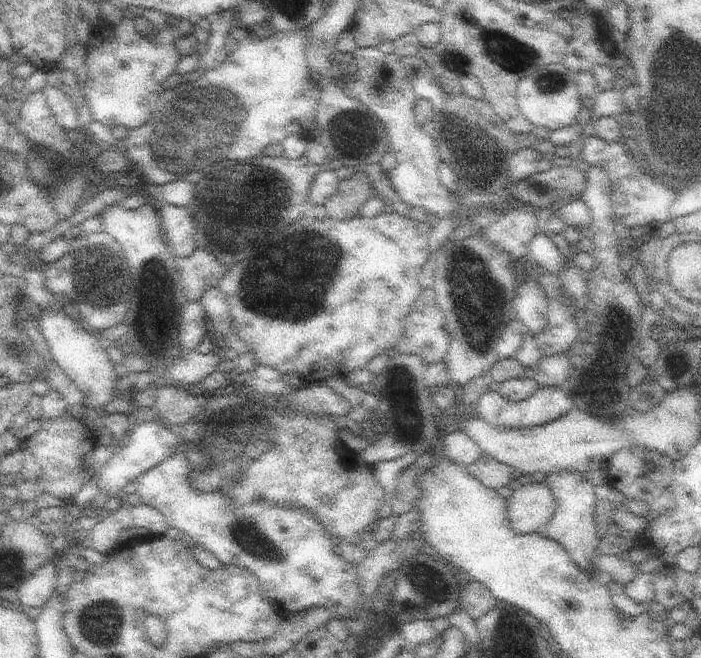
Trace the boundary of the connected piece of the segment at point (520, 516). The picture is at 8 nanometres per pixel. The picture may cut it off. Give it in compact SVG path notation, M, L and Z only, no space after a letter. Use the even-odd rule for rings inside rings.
M525 484L507 498L507 518L517 534L543 534L553 518L555 498L547 484Z

